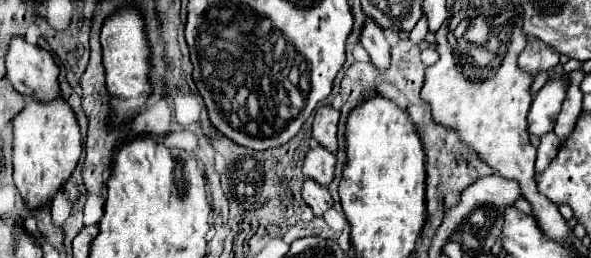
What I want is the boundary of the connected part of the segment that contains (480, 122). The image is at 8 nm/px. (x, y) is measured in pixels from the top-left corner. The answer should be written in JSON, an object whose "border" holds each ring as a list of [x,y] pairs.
{"border":[[[446,19],[436,32],[436,51],[439,54],[439,61],[427,67],[425,85],[421,93],[421,97],[431,105],[433,119],[437,123],[457,129],[461,141],[467,143],[475,153],[479,153],[485,159],[485,163],[489,163],[495,169],[495,173],[513,179],[521,185],[523,197],[533,205],[539,227],[549,237],[553,237],[555,241],[565,241],[565,239],[571,241],[567,221],[559,213],[557,205],[549,203],[549,199],[539,193],[535,183],[537,149],[531,145],[529,129],[527,129],[527,113],[533,103],[533,95],[531,95],[533,77],[527,75],[527,71],[523,71],[521,67],[517,67],[517,57],[527,45],[527,37],[523,35],[521,25],[513,29],[501,65],[495,69],[491,77],[479,81],[471,81],[465,75],[463,67],[457,63],[455,51],[447,41],[447,33],[449,33],[449,19]]]}

